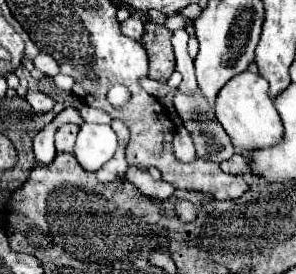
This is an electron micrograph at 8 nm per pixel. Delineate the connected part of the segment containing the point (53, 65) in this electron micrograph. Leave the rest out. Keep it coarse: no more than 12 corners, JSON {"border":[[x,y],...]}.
{"border":[[40,53],[34,67],[40,73],[58,75],[58,63],[52,55]]}

